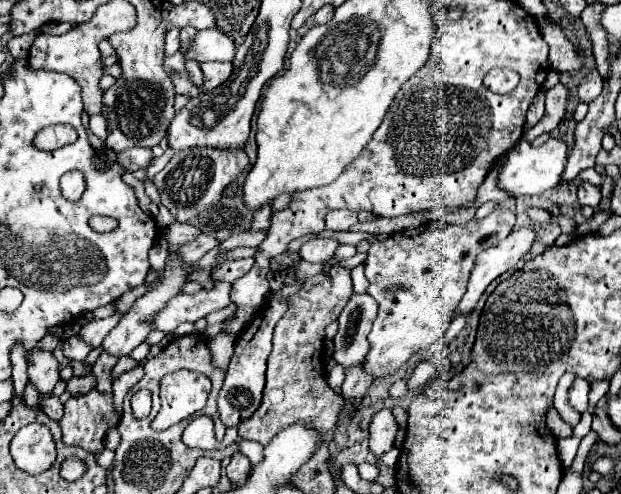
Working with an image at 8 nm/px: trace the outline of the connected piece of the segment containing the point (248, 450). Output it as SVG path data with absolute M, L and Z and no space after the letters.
M242 439L239 449L250 460L252 465L258 464L263 459L263 446L257 442Z

